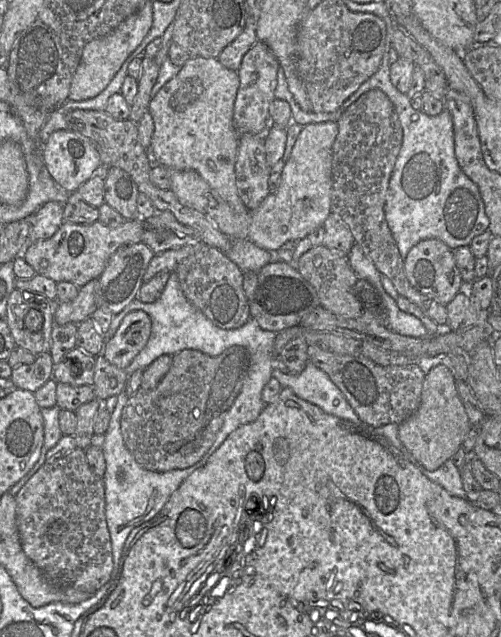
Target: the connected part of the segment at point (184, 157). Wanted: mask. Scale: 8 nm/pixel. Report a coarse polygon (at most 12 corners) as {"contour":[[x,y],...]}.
{"contour":[[195,57],[149,102],[149,153],[237,214],[240,80]]}

